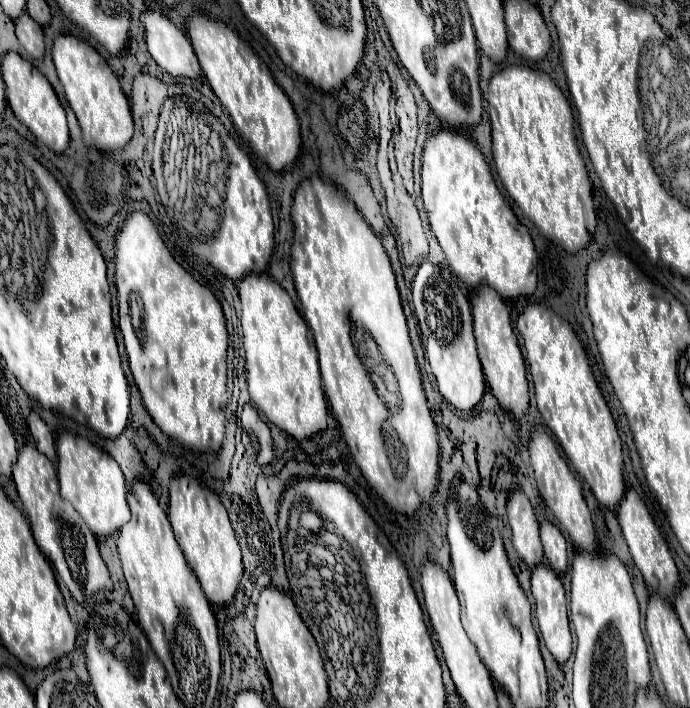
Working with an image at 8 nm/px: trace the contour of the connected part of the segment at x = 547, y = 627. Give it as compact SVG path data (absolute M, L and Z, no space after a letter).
M538 564L532 568L532 596L536 600L536 620L542 632L542 638L552 652L552 656L564 664L572 652L572 634L570 634L570 622L568 622L568 602L566 602L566 590L562 586L560 576L548 566Z

